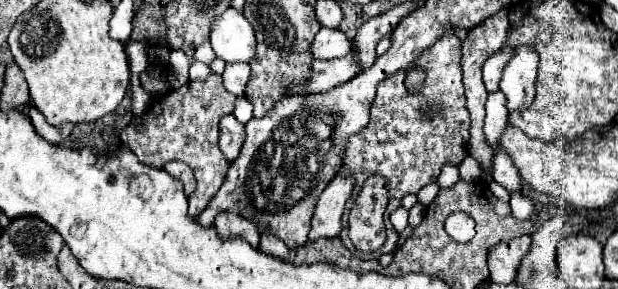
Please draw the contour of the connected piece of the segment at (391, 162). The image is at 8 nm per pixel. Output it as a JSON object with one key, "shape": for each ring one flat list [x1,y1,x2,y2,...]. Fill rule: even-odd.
{"shape":[[446,34,432,48,422,52,418,62,414,64,418,68,424,68,426,74,428,74,426,84,422,88,422,94,412,96,406,90,406,86,404,86,406,72,396,72,396,74,388,76,386,80,382,80,378,84,378,92,376,92,376,98,374,98,374,104,372,104,372,112,370,112,370,124,364,130,360,130,358,134,350,136,350,140,348,140,340,172,348,172,348,170,354,172,356,182,360,186,362,186,362,182,366,182,374,174,384,176,386,182,388,182,389,204,387,207,388,211,384,214,387,238,380,250,376,250,374,254,362,256,366,260,376,260,378,256,396,250,399,236,394,230,389,217,396,208,400,207,402,196,404,194,416,194,424,184,428,184,432,178,436,178,440,174,440,170,442,170,442,166,446,162,452,162,452,164,458,166,464,160,464,156,468,154,466,144,468,144,468,130,470,130,470,112,466,110,466,96,464,96,464,86,462,86,460,60,462,60,462,42,454,34],[430,102,438,102,438,114,434,118,428,118,428,114,424,114,424,110,430,110]]}

